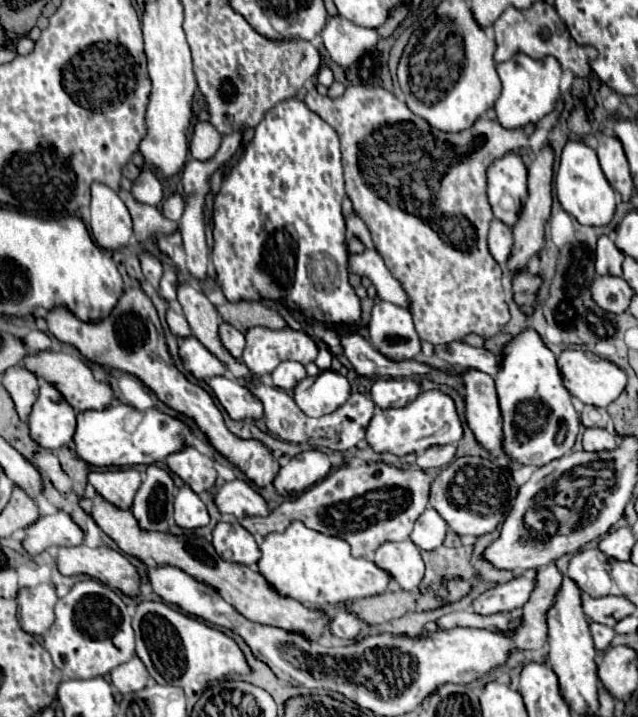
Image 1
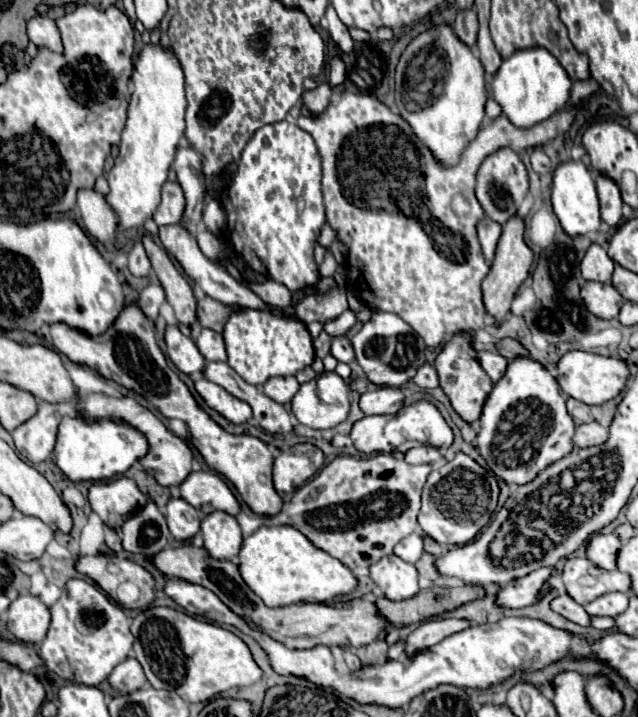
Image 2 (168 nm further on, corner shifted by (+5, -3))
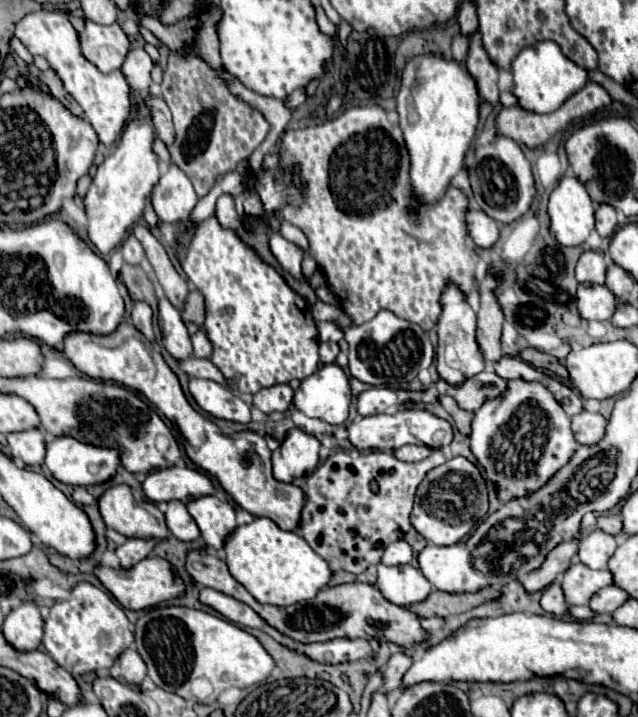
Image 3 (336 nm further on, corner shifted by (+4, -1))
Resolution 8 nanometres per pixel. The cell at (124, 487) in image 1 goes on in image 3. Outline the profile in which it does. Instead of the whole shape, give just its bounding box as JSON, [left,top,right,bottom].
[99,484,169,540]

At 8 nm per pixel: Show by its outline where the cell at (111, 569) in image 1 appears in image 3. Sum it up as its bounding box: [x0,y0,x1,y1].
[95,556,185,610]

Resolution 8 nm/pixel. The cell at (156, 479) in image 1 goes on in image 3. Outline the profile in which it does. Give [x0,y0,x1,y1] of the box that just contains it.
[115,540,155,570]

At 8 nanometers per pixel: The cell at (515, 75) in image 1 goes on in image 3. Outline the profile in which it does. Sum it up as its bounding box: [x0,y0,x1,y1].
[511,40,589,114]

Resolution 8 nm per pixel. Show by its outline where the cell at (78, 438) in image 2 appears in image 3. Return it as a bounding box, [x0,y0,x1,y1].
[45,436,119,486]

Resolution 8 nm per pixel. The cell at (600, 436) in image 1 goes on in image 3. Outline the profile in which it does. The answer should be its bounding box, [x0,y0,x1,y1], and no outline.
[571,410,607,444]

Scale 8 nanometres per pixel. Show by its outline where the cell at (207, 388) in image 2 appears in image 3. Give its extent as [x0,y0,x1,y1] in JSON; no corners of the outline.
[189,378,251,424]

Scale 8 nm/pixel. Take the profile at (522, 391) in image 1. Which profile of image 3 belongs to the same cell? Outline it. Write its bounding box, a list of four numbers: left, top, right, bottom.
[469,380,579,502]

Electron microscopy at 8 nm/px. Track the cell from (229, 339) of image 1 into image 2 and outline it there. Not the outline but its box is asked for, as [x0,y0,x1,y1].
[196,328,228,362]

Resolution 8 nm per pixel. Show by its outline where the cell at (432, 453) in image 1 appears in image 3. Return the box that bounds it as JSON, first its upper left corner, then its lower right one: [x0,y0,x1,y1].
[393,446,431,462]

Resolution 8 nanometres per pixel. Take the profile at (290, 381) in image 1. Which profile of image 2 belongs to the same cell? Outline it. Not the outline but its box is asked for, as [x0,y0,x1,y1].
[262,376,300,404]

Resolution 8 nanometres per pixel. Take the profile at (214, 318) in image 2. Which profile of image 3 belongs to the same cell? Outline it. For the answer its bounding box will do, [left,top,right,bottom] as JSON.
[183,290,205,326]

